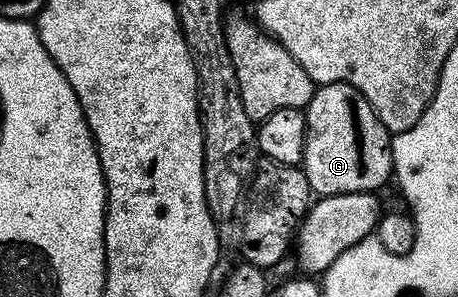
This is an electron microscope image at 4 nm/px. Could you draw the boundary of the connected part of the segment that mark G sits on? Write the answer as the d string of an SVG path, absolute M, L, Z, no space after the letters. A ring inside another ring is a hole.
M322 83L316 88L311 101L304 107L305 113L305 157L303 170L309 190L314 196L342 195L343 193L380 192L380 187L393 171L393 147L389 144L391 133L379 121L375 109L355 89L346 83Z

